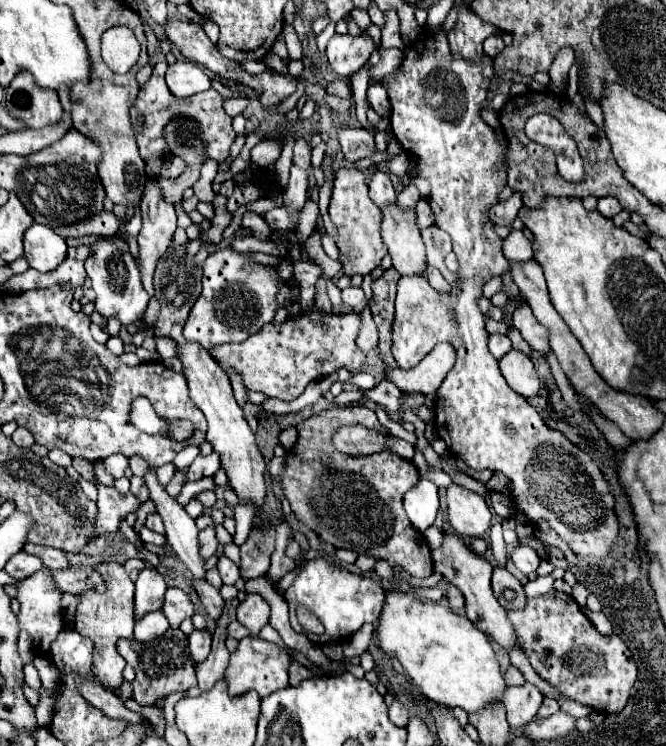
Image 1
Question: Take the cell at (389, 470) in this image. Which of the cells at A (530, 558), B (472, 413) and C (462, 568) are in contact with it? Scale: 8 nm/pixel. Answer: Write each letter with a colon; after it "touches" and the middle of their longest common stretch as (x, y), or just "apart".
A: apart
B: apart
C: touches (431, 560)

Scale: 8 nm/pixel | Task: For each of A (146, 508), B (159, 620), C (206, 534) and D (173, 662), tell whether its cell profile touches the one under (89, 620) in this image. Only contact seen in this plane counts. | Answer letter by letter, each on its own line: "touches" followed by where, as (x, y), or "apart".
A: apart
B: touches (133, 629)
C: apart
D: touches (117, 649)

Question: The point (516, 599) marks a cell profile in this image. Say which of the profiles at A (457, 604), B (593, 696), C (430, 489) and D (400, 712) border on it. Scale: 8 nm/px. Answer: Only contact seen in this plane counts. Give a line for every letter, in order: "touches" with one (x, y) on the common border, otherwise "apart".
A: apart
B: touches (519, 609)
C: apart
D: apart

